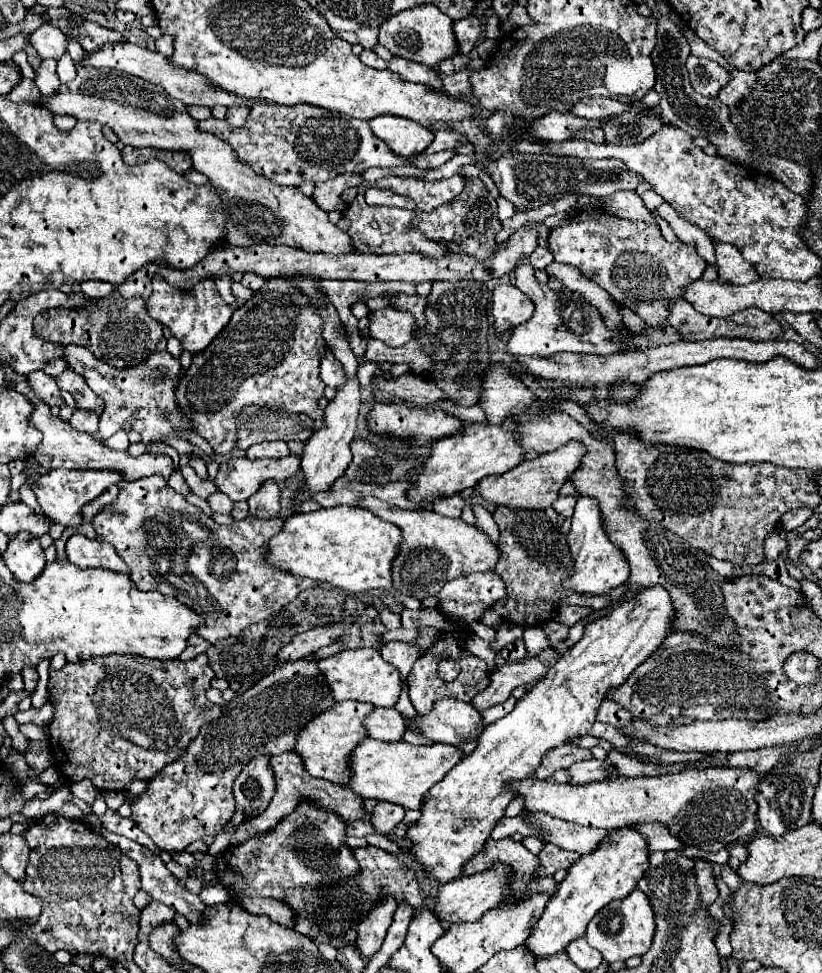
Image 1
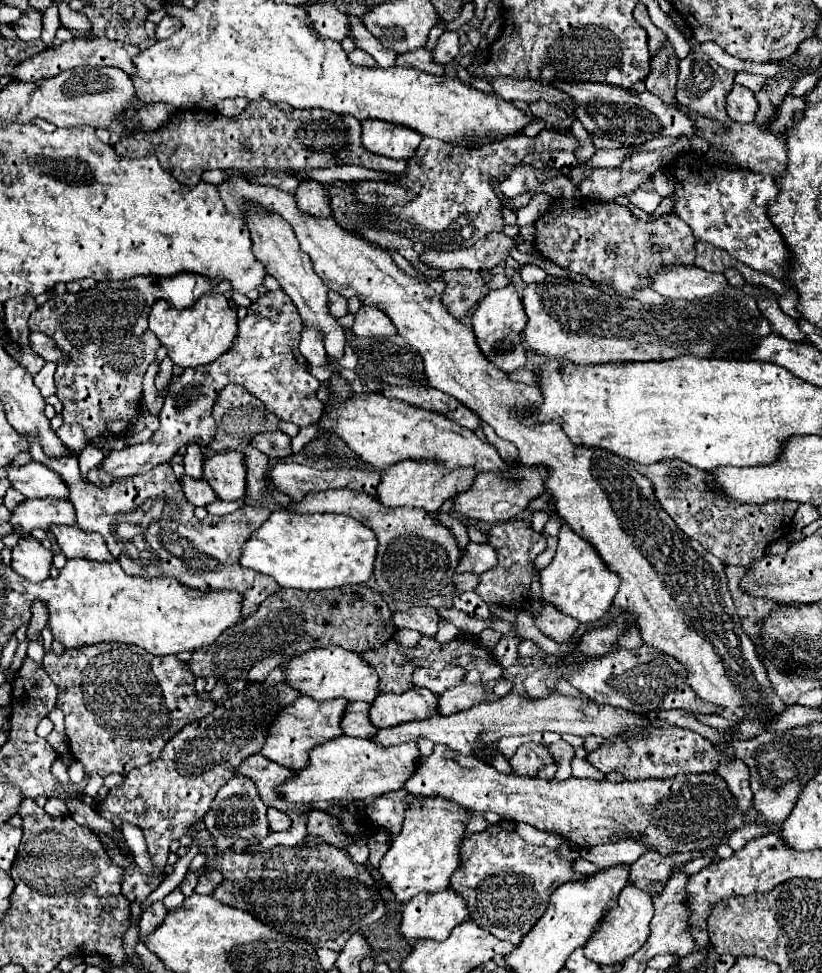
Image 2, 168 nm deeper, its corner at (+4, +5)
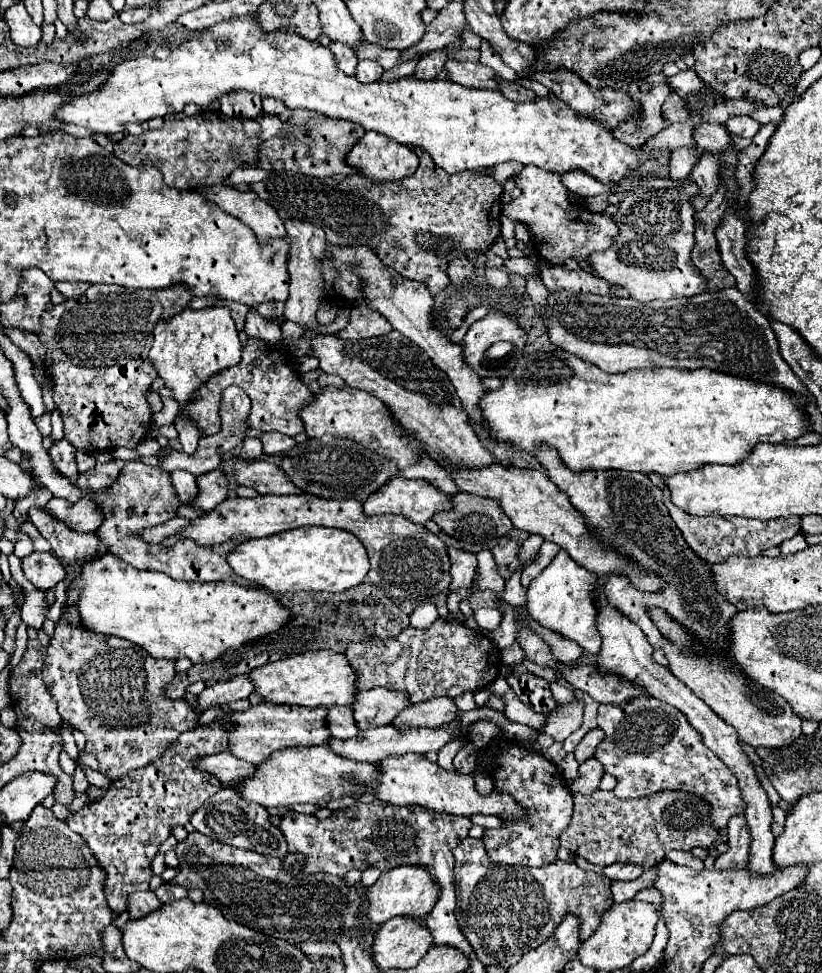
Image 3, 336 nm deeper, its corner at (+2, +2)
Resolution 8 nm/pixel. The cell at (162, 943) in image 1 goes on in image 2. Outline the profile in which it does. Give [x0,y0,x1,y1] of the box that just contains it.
[140,902,166,934]

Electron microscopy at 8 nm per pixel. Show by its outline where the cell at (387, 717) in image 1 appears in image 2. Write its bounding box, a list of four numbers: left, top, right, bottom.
[342,702,376,738]

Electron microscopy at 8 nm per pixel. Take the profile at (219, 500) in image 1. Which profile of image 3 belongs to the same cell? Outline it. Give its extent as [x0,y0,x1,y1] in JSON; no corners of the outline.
[172,471,200,505]

